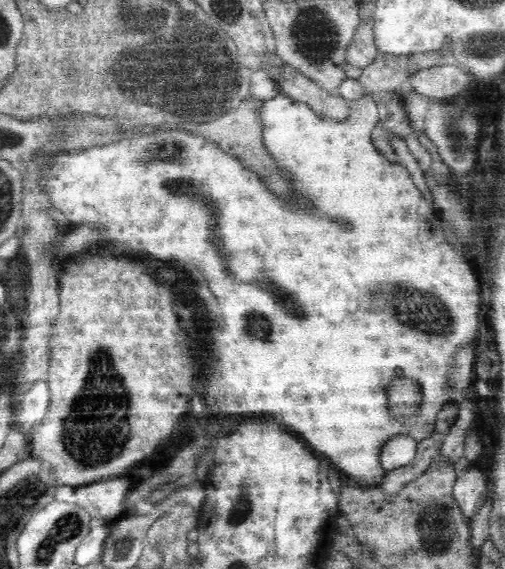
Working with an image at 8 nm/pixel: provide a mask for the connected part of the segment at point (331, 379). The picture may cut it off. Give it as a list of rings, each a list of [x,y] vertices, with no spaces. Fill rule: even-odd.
[[[281,94],[264,101],[260,106],[260,119],[262,119],[262,141],[264,146],[286,172],[292,174],[294,190],[300,198],[298,208],[290,208],[282,204],[282,200],[270,192],[270,189],[260,180],[261,176],[242,166],[235,156],[226,154],[220,147],[203,136],[196,136],[181,128],[168,128],[156,130],[152,134],[120,140],[104,146],[92,146],[83,150],[59,152],[51,160],[51,166],[44,173],[45,177],[39,180],[43,190],[50,195],[53,204],[70,223],[88,223],[94,229],[104,227],[104,243],[110,248],[119,250],[123,255],[130,252],[145,252],[152,254],[160,260],[178,260],[187,265],[201,268],[207,277],[208,290],[217,301],[217,308],[223,316],[223,325],[220,326],[216,318],[209,317],[210,311],[206,309],[206,320],[210,319],[209,348],[211,352],[209,374],[204,390],[206,402],[206,417],[214,418],[219,422],[229,420],[229,424],[240,424],[250,418],[270,420],[288,426],[290,432],[300,436],[316,454],[322,454],[334,466],[350,485],[380,485],[387,474],[380,465],[381,446],[392,436],[410,436],[413,440],[422,441],[435,432],[435,422],[438,412],[446,406],[459,408],[462,400],[468,396],[468,388],[475,379],[475,358],[478,345],[478,312],[479,288],[478,277],[472,264],[466,263],[464,257],[452,247],[446,239],[442,229],[441,215],[433,202],[429,202],[422,195],[422,191],[414,184],[414,179],[408,169],[400,162],[390,162],[382,156],[372,143],[371,134],[379,120],[379,110],[372,97],[364,96],[353,100],[347,119],[343,121],[330,118],[320,118],[307,104],[294,101]],[[338,222],[350,222],[352,228],[342,230]],[[396,376],[412,377],[414,382],[420,383],[424,393],[423,406],[416,417],[394,417],[388,410],[387,386]]]

